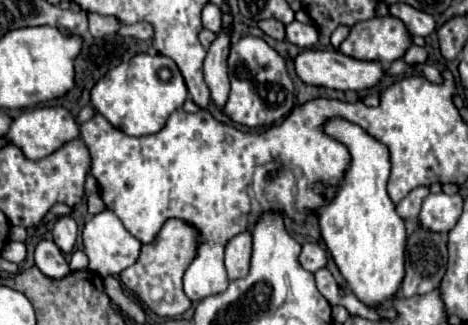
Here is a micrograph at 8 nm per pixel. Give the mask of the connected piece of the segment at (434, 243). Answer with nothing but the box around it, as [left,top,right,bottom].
[401,224,447,298]

